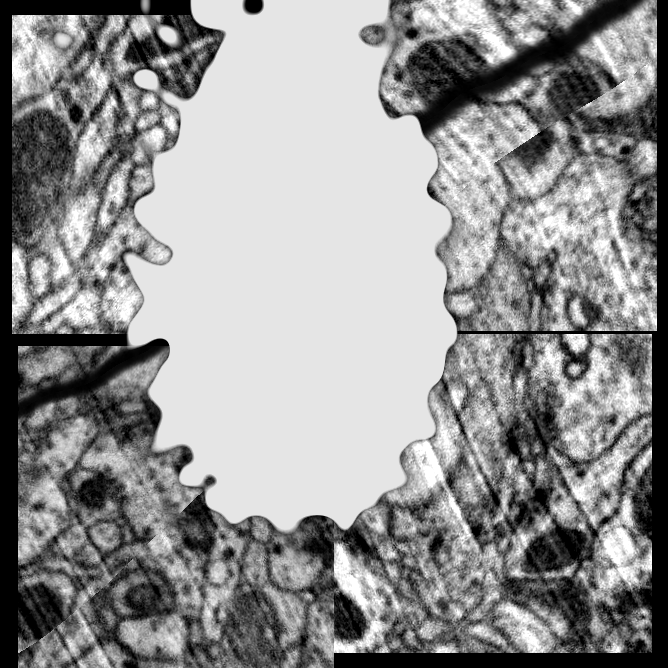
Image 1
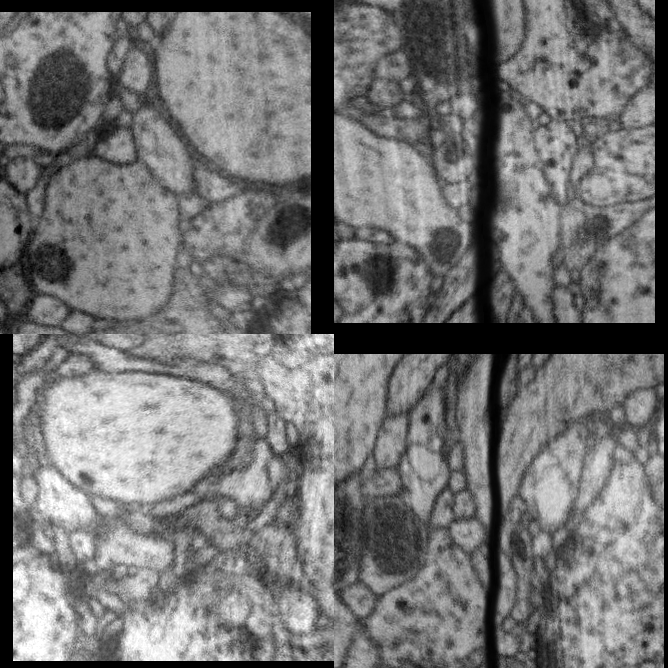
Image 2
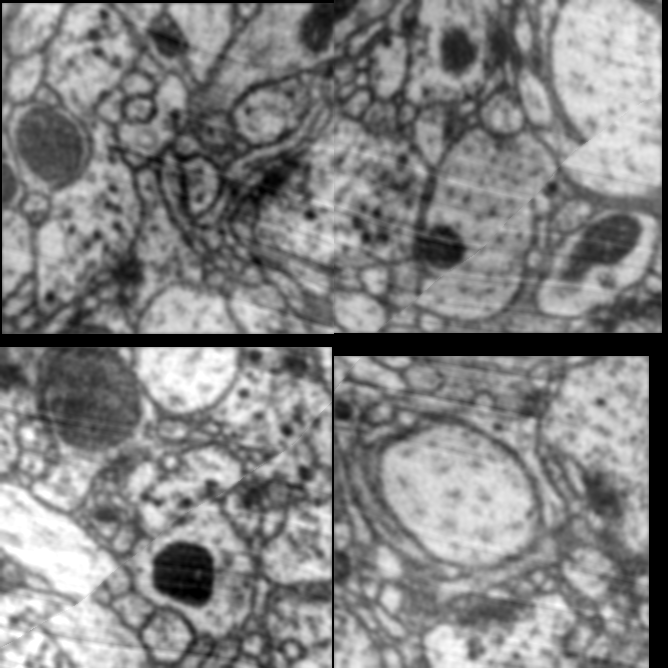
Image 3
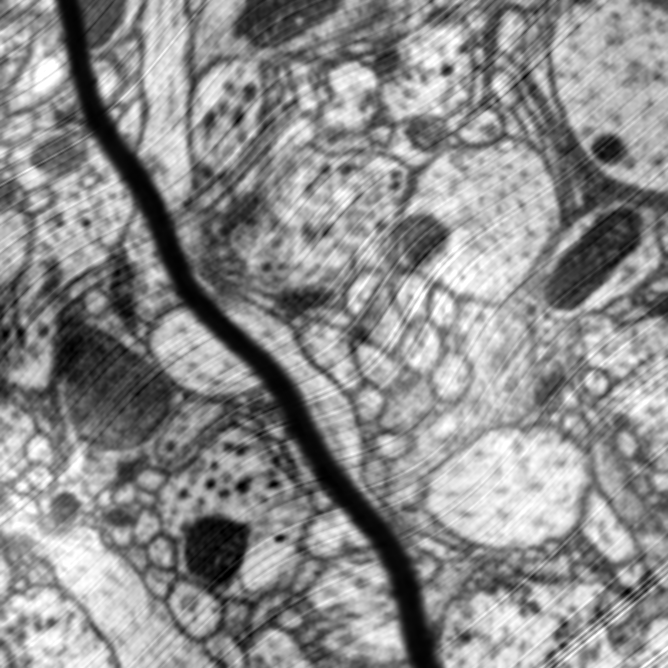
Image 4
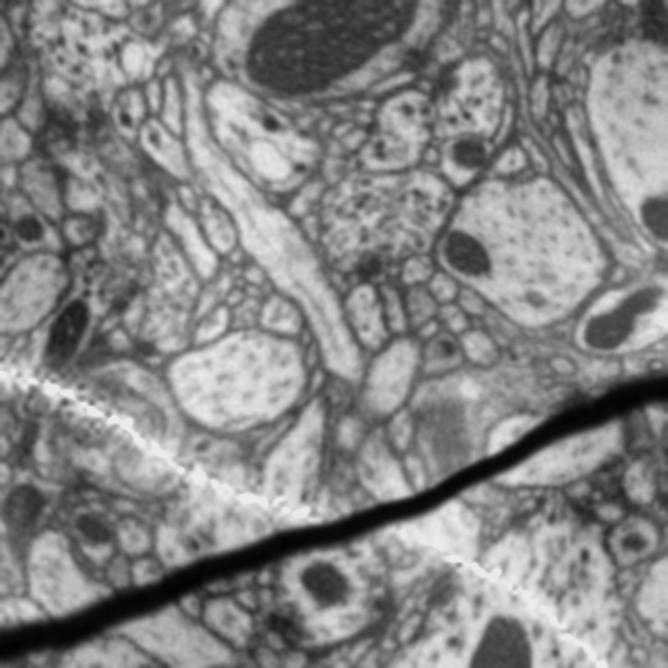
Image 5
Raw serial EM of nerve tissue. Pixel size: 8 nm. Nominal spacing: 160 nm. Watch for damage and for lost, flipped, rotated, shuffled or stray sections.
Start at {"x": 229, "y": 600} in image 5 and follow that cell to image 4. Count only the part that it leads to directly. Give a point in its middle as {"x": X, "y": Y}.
{"x": 272, "y": 659}

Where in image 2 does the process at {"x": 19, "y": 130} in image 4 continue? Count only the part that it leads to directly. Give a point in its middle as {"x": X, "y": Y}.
{"x": 391, "y": 439}

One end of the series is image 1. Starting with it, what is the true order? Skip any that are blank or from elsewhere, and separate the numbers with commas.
1, 2, 3, 4, 5

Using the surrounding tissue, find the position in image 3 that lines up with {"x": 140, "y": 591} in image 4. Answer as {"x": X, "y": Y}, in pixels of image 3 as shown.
{"x": 113, "y": 617}

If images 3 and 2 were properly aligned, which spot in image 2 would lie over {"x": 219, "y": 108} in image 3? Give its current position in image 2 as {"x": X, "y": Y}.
{"x": 512, "y": 480}

